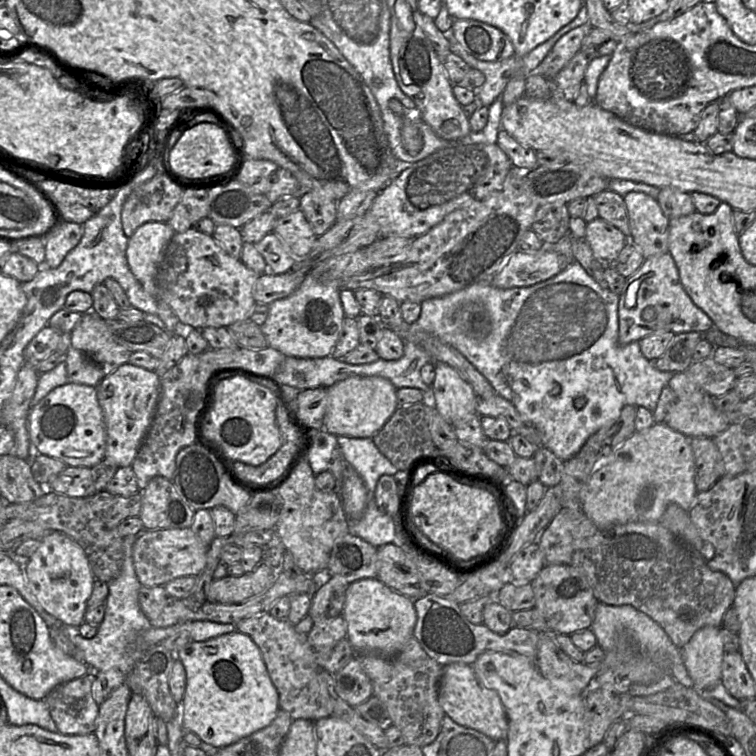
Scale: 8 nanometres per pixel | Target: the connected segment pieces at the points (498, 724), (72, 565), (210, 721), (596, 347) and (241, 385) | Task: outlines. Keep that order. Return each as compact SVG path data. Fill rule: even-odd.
M469 664L443 666L438 701L445 714L459 725L477 730L494 741L506 740L508 718L498 693L488 688Z
M52 531L24 564L27 583L42 608L64 627L78 628L84 623L95 577L84 551L68 535Z
M235 631L203 642L190 641L188 644L175 652L175 660L181 661L186 673L185 693L181 702L183 709L182 726L185 730L197 735L204 743L216 748L224 748L269 726L276 717L277 712L280 709L278 692L270 679L260 649L248 635Z
M568 261L566 266L557 275L534 285L500 288L492 285L491 283L479 282L445 296L424 300L420 303L420 317L415 324L418 325L418 328L434 335L463 355L464 358L488 381L497 395L510 402L520 415L537 427L542 434L542 446L549 449L557 456L558 459L564 462L576 455L588 438L596 433L600 428L617 420L620 416L621 410L625 406L644 407L654 411L662 390L667 387L673 374L677 373L658 370L654 363L645 358L641 353L639 341L633 341L625 345L619 344L618 295L619 294L613 293L601 285L578 262ZM467 302L477 302L482 304L489 314L492 323L492 330L482 341L470 338L455 323L455 314L457 310Z
M235 376L222 381L216 388L215 404L203 425L207 444L217 446L231 465L259 466L281 446L276 422L277 400L265 386Z

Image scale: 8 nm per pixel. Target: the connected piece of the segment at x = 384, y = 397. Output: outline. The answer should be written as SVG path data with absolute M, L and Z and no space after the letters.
M350 377L327 388L323 430L335 436L372 438L397 410L396 388L389 379Z

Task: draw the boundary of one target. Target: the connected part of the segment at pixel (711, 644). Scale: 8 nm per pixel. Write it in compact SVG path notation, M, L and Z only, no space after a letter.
M705 626L681 648L685 667L697 691L710 690L721 683L725 655L720 627Z

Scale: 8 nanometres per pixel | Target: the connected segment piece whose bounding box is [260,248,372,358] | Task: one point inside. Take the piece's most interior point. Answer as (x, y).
(307, 324)

